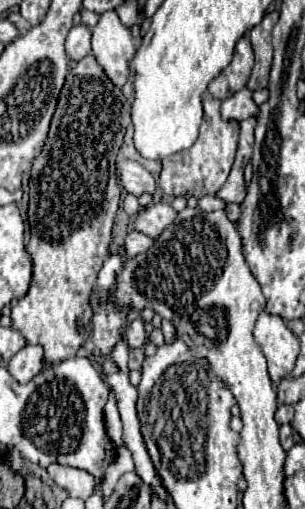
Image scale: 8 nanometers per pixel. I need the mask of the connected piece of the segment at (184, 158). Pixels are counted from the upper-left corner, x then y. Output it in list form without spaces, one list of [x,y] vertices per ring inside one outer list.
[[[205,98],[203,100],[203,124],[201,124],[201,132],[197,142],[189,148],[183,150],[179,154],[167,156],[163,158],[163,168],[161,168],[161,176],[159,176],[159,186],[165,194],[169,196],[195,196],[195,198],[203,198],[207,194],[215,194],[223,182],[229,176],[233,158],[235,158],[235,150],[237,150],[237,140],[239,140],[239,124],[235,120],[221,120],[219,116],[219,100],[215,98]]]

